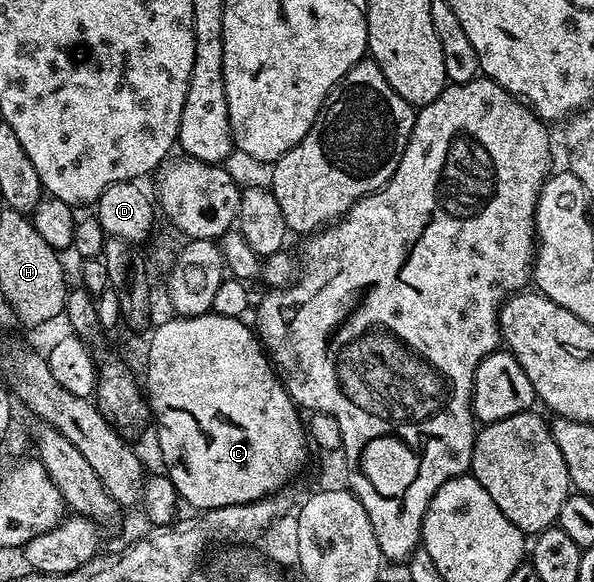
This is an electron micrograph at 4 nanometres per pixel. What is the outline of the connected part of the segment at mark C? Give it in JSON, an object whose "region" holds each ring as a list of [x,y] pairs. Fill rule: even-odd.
{"region":[[[212,312],[190,318],[169,316],[169,319],[147,339],[150,348],[150,368],[147,370],[143,386],[147,391],[152,421],[157,421],[157,446],[161,449],[162,460],[170,466],[167,475],[173,481],[178,499],[184,505],[186,502],[187,505],[194,506],[194,511],[197,512],[218,510],[220,506],[238,506],[270,497],[285,488],[285,485],[300,472],[301,465],[305,462],[307,430],[303,425],[303,418],[301,422],[299,407],[285,390],[285,384],[281,381],[268,353],[263,349],[258,335],[250,327],[249,331],[245,324],[240,318],[228,318]]]}

